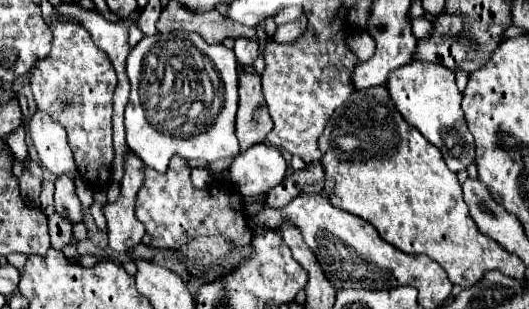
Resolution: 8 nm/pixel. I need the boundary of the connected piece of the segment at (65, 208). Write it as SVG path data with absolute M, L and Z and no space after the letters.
M68 175L56 177L56 193L54 193L54 207L60 215L70 217L74 223L82 221L82 205L74 193L74 181Z

